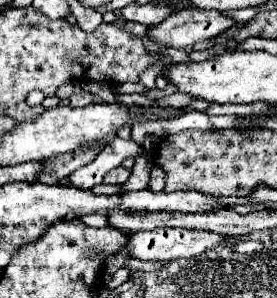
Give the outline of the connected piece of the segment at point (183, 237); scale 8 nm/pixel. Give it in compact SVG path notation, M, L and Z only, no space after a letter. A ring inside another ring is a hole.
M164 227L156 231L140 231L128 235L120 251L126 251L130 257L144 261L172 261L180 257L196 257L202 251L224 243L226 237L210 231Z

